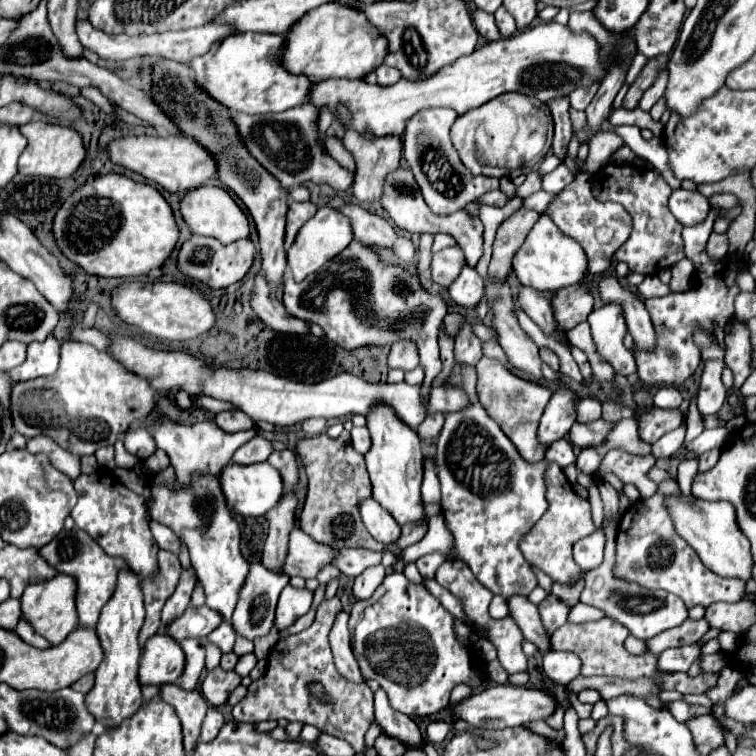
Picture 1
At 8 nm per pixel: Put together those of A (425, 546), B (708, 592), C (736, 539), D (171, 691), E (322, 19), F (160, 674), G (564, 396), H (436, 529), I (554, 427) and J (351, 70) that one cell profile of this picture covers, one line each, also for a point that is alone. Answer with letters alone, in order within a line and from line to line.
A H
B
C
D
E J
F
G I

